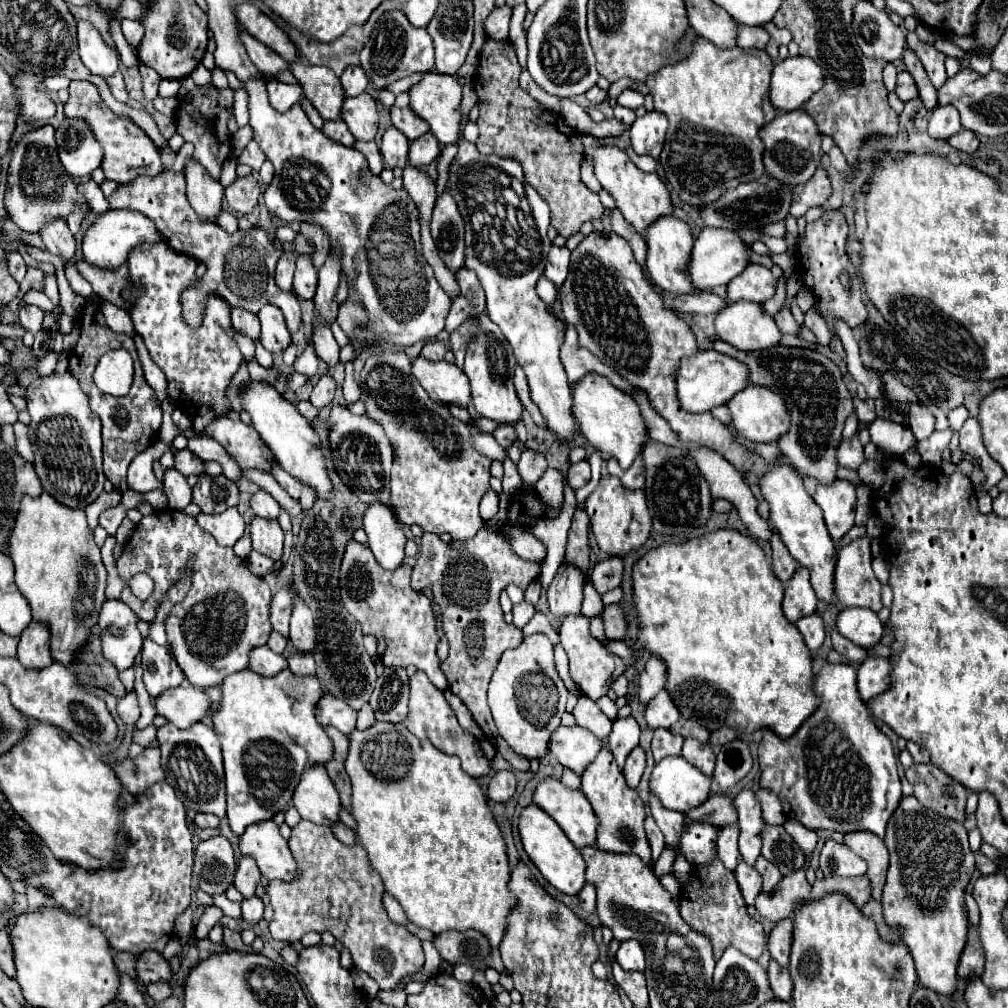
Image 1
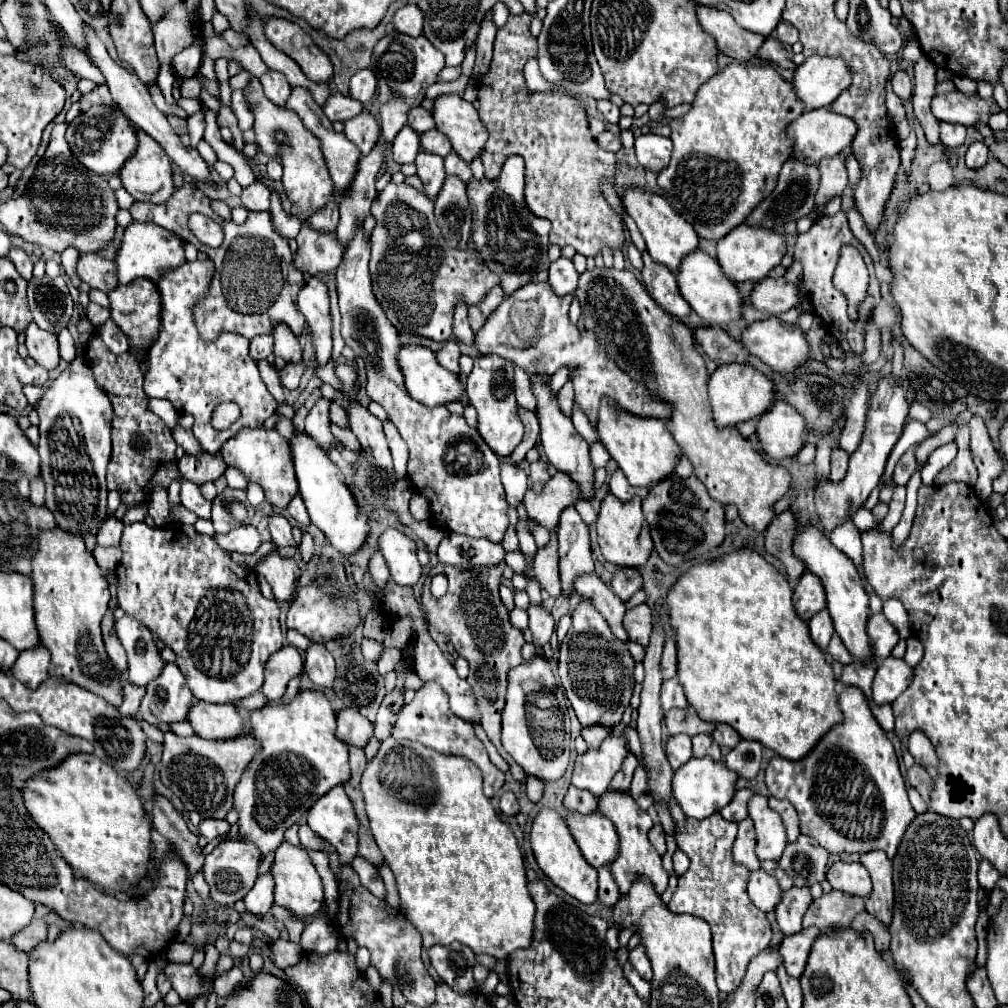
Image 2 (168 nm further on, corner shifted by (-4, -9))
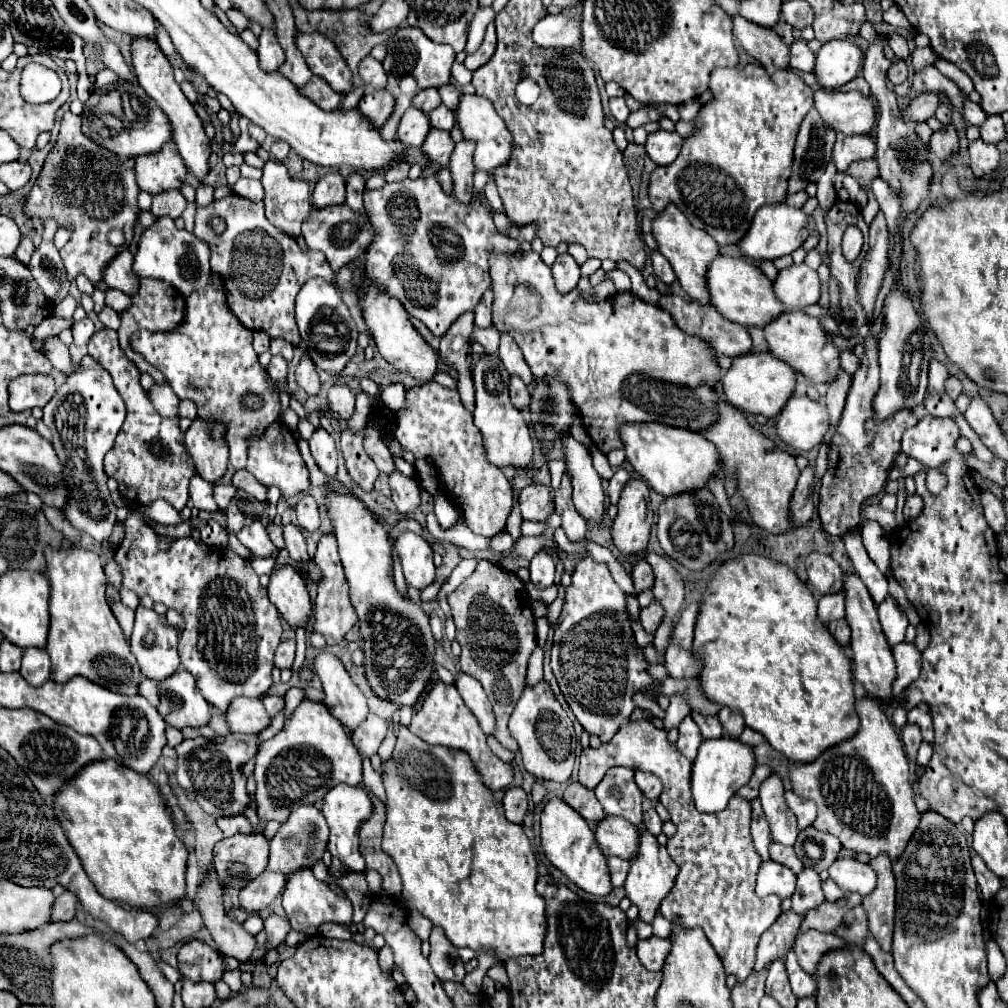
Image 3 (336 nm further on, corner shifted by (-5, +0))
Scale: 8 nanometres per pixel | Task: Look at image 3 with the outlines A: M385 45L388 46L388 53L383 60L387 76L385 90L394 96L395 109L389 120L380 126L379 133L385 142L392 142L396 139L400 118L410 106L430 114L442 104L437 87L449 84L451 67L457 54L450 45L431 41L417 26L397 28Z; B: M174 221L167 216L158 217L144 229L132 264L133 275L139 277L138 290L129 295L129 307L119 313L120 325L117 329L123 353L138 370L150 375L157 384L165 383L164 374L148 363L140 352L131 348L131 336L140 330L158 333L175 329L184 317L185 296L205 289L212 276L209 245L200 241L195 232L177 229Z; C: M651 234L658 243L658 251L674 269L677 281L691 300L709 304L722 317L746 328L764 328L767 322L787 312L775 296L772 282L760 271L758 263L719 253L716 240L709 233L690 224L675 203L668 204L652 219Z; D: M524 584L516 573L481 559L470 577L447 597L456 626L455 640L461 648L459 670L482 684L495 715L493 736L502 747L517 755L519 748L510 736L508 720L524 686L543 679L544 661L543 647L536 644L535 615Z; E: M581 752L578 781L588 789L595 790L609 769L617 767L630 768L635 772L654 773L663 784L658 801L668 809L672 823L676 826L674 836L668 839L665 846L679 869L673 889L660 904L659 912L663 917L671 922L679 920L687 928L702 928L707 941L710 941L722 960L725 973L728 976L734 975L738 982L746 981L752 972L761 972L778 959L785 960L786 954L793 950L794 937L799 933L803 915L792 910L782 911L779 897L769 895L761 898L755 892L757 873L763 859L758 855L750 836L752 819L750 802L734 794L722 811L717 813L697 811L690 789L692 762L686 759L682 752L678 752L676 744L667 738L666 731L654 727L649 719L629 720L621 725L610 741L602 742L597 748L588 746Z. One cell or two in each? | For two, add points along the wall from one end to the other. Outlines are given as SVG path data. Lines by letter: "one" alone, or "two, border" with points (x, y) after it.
A: two, border (436, 88), (429, 86), (420, 90), (413, 97), (412, 105)
B: two, border (139, 278), (150, 276), (166, 280), (184, 296)
C: two, border (720, 255), (707, 266), (705, 271), (704, 279), (709, 303)
D: two, border (536, 645), (528, 657), (526, 683)
E: two, border (783, 911), (759, 937), (754, 949), (755, 955), (751, 968), (752, 971)

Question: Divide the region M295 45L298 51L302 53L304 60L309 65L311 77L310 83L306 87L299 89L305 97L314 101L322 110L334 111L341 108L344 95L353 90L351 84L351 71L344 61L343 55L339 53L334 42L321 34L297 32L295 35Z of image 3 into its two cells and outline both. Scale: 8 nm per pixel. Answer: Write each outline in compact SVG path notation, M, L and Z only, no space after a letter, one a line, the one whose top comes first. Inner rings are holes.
M297 32L295 45L302 53L313 75L322 77L334 91L349 93L353 90L351 71L334 42L321 34Z
M313 75L310 83L307 83L306 87L299 90L305 97L314 101L314 104L328 112L341 108L341 103L345 98L345 93L334 91L325 79L317 75Z

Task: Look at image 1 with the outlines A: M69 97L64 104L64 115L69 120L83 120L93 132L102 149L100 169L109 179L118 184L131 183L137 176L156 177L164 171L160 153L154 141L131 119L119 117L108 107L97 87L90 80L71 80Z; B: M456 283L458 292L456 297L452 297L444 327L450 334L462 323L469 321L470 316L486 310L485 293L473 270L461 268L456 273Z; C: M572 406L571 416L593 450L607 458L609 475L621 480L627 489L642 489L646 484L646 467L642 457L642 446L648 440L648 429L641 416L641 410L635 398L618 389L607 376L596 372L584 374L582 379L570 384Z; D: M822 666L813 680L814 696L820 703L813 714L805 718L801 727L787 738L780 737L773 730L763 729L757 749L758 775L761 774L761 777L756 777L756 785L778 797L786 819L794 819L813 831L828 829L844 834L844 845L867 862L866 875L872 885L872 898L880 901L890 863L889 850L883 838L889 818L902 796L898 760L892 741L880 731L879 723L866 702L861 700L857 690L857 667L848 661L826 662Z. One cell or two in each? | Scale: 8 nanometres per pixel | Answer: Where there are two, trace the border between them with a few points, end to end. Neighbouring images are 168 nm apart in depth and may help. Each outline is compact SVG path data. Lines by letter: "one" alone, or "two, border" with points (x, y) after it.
A: one
B: one
C: two, border (641, 454), (639, 453), (627, 467), (620, 465), (612, 457), (606, 457)
D: two, border (843, 833), (863, 829), (873, 832), (882, 838)

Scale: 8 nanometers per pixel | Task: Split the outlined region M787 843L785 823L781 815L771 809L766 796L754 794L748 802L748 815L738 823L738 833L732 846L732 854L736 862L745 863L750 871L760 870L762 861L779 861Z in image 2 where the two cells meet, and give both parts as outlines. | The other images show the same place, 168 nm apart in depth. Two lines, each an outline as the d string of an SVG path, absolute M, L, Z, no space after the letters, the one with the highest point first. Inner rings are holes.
M754 794L749 799L748 815L756 830L756 854L759 860L779 861L788 843L781 815L771 809L768 798L761 794Z
M747 815L738 823L738 833L732 846L736 862L745 863L750 871L761 869L762 861L756 854L757 836L753 820Z

